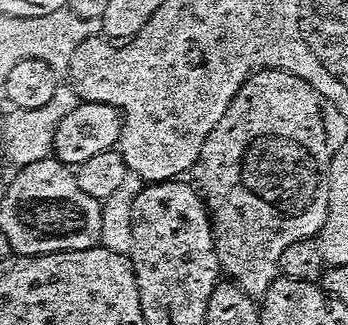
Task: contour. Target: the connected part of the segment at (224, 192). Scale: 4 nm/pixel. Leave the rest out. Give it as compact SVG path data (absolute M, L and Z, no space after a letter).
M282 69L250 73L223 111L223 119L211 127L211 135L207 135L191 170L211 214L221 272L251 298L265 296L267 287L279 275L279 255L284 249L299 243L299 239L316 238L327 219L331 154L323 135L322 100L311 83Z

